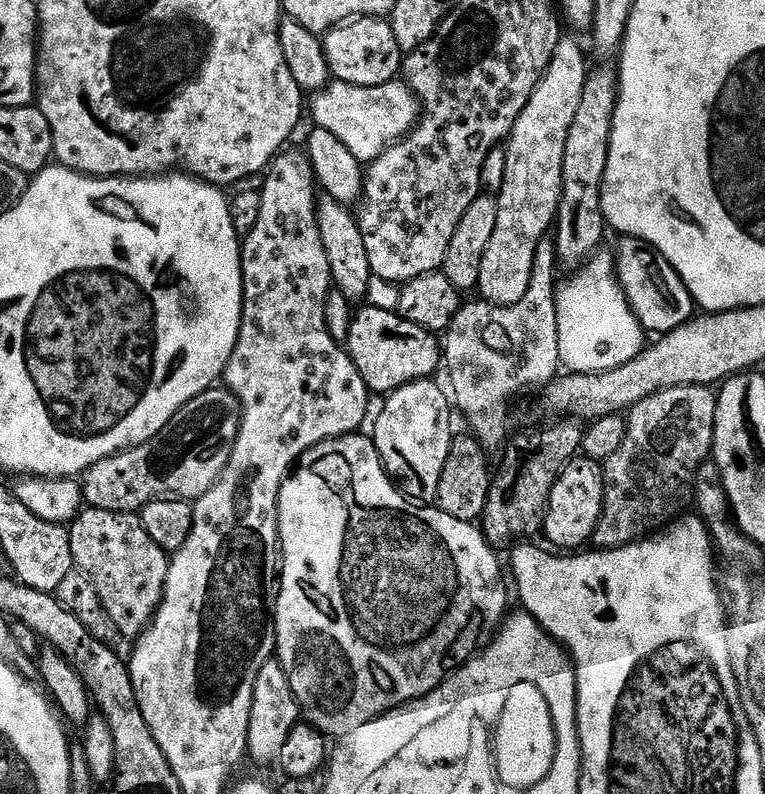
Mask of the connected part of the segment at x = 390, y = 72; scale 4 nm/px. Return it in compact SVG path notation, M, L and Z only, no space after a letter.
M357 16L351 20L333 24L323 33L324 53L328 63L328 71L335 79L344 80L347 84L363 84L380 88L384 84L393 83L402 72L402 53L398 46L398 38L394 38L394 30L387 19L378 16Z

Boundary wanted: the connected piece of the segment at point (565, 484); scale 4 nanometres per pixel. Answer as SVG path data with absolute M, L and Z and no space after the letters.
M580 454L556 477L548 507L542 513L542 532L556 550L580 550L591 541L604 505L604 470L599 460Z

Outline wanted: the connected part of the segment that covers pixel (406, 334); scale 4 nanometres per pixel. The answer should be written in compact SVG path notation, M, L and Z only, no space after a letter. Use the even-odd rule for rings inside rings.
M360 306L355 309L352 317L352 325L348 331L346 341L346 351L348 357L354 362L358 374L366 382L369 393L384 392L391 394L396 389L401 388L403 384L408 384L412 380L423 380L433 375L432 371L442 364L442 344L440 344L433 333L428 332L422 326L410 322L400 316L399 311L378 310L371 306Z

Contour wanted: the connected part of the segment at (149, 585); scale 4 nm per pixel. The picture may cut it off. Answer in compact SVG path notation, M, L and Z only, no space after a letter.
M85 507L71 521L68 533L75 567L95 579L102 606L106 606L106 612L114 618L120 636L129 642L135 641L147 629L164 599L169 553L146 534L144 524L134 512Z

